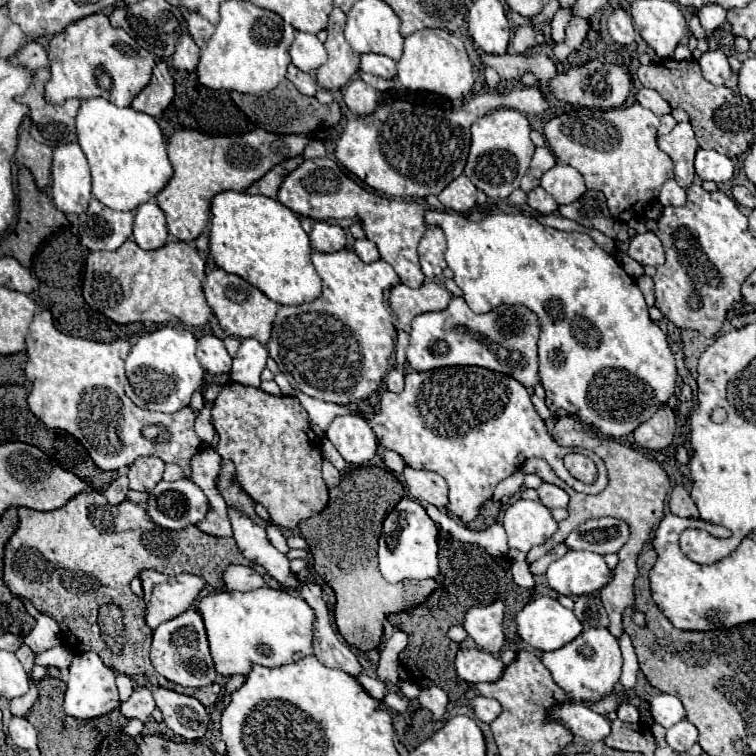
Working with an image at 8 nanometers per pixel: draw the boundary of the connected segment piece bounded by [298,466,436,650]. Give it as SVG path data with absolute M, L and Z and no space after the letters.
M362 466L356 470L350 470L342 476L340 484L330 488L330 502L322 512L316 516L310 516L306 520L300 520L300 536L306 540L312 556L314 556L314 568L316 572L332 586L336 592L336 626L342 638L356 646L358 650L374 650L378 648L382 640L382 624L388 618L388 614L396 614L402 610L412 610L418 604L422 604L434 590L434 580L404 579L399 583L391 584L386 582L378 570L378 538L382 534L382 522L386 514L400 502L404 496L402 482L396 480L396 476L388 470L376 468L376 466Z

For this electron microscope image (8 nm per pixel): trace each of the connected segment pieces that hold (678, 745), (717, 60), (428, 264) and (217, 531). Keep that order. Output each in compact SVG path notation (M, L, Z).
M682 720L680 724L668 728L664 738L666 738L666 742L668 742L668 746L670 746L672 750L684 752L684 750L688 750L692 744L698 742L698 730L696 730L696 726L694 726L692 722Z
M718 48L718 50L712 50L712 52L704 52L704 54L700 56L698 64L700 64L700 68L702 68L704 78L706 78L708 82L716 84L716 86L722 86L722 84L730 78L730 74L732 74L730 64L728 64L728 56L726 56L726 52L720 50L720 48Z
M428 226L420 246L420 264L422 264L422 272L426 274L426 278L438 278L442 274L442 270L446 268L444 262L444 252L446 252L446 236L442 232L442 228L438 226Z
M206 486L204 488L206 496L210 498L212 510L206 514L206 518L198 524L198 528L206 534L214 534L214 536L232 536L232 528L230 528L230 520L226 516L226 504L222 500L220 494L216 494L214 486Z

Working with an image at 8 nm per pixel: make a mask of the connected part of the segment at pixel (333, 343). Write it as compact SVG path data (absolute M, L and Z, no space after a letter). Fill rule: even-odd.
M348 248L334 254L314 252L312 262L324 282L324 292L314 302L278 308L272 338L268 342L268 352L284 374L292 374L292 378L296 380L292 382L292 386L296 390L334 404L358 404L366 400L372 392L376 392L388 372L390 358L394 352L396 328L392 324L392 318L386 318L384 290L392 288L394 284L400 284L400 280L388 262L376 260L372 264L364 264L356 256L356 252Z

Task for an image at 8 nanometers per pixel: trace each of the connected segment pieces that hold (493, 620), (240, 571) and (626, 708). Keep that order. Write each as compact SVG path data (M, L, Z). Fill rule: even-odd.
M492 602L488 606L476 606L466 612L464 630L476 642L480 650L498 654L504 646L504 604Z
M232 564L228 566L224 572L222 572L222 586L218 590L238 590L238 592L248 592L248 590L256 590L256 588L262 588L264 582L262 582L262 576L248 568L248 566L238 566L238 564Z
M630 702L620 704L618 710L616 710L616 714L618 714L618 718L624 720L624 722L638 722L638 720L640 720L640 712L638 712L638 708L636 708L634 704L630 704Z

